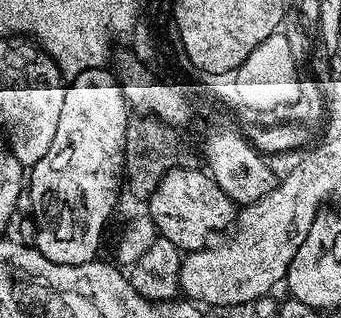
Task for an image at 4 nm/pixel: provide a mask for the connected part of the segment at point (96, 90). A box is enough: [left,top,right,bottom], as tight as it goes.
[26,68,130,266]

